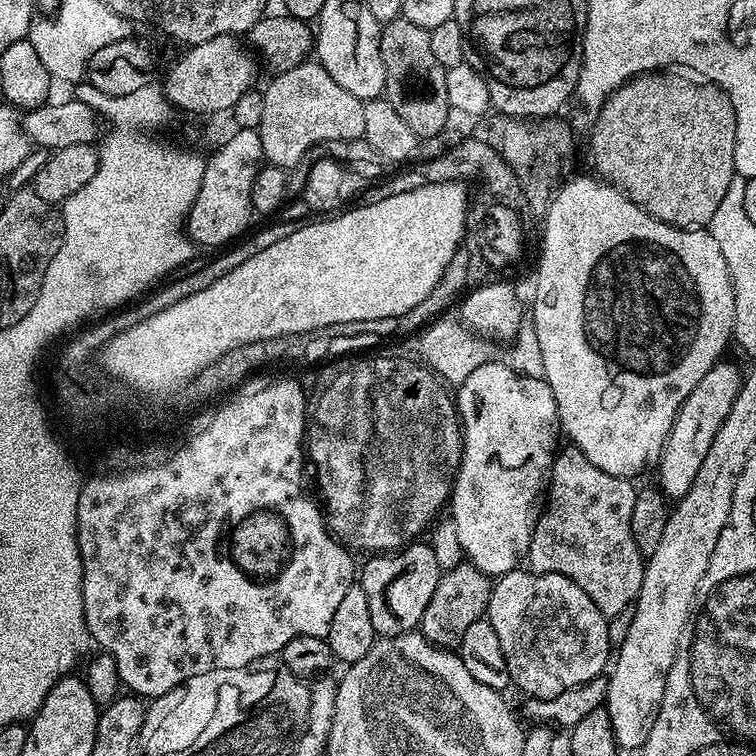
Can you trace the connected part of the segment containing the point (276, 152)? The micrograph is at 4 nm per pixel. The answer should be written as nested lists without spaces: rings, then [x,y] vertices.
[[[305,62],[294,70],[273,75],[263,89],[262,122],[258,129],[262,138],[264,160],[273,168],[292,167],[311,150],[328,140],[359,140],[364,135],[364,101],[350,90],[342,90],[319,62]]]

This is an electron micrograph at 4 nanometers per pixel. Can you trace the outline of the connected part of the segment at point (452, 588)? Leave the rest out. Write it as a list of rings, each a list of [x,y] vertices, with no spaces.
[[[467,562],[445,571],[438,586],[434,586],[434,594],[422,614],[418,630],[430,643],[438,645],[439,648],[459,649],[462,634],[466,634],[472,623],[485,619],[492,586],[493,581],[486,573]]]

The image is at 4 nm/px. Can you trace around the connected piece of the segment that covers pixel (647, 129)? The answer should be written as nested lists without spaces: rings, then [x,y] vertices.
[[[657,70],[645,72],[627,80],[617,92],[605,100],[600,112],[591,121],[592,137],[588,140],[588,148],[592,151],[592,160],[596,163],[595,175],[613,184],[620,192],[627,194],[639,208],[655,216],[657,220],[665,220],[668,224],[675,224],[677,228],[704,228],[714,218],[714,210],[718,210],[718,202],[722,202],[722,194],[730,186],[736,172],[736,115],[727,96],[720,90],[719,83],[707,78],[697,78],[684,70]]]

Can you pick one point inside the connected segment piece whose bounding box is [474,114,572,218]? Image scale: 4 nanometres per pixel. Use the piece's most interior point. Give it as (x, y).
(542, 147)

